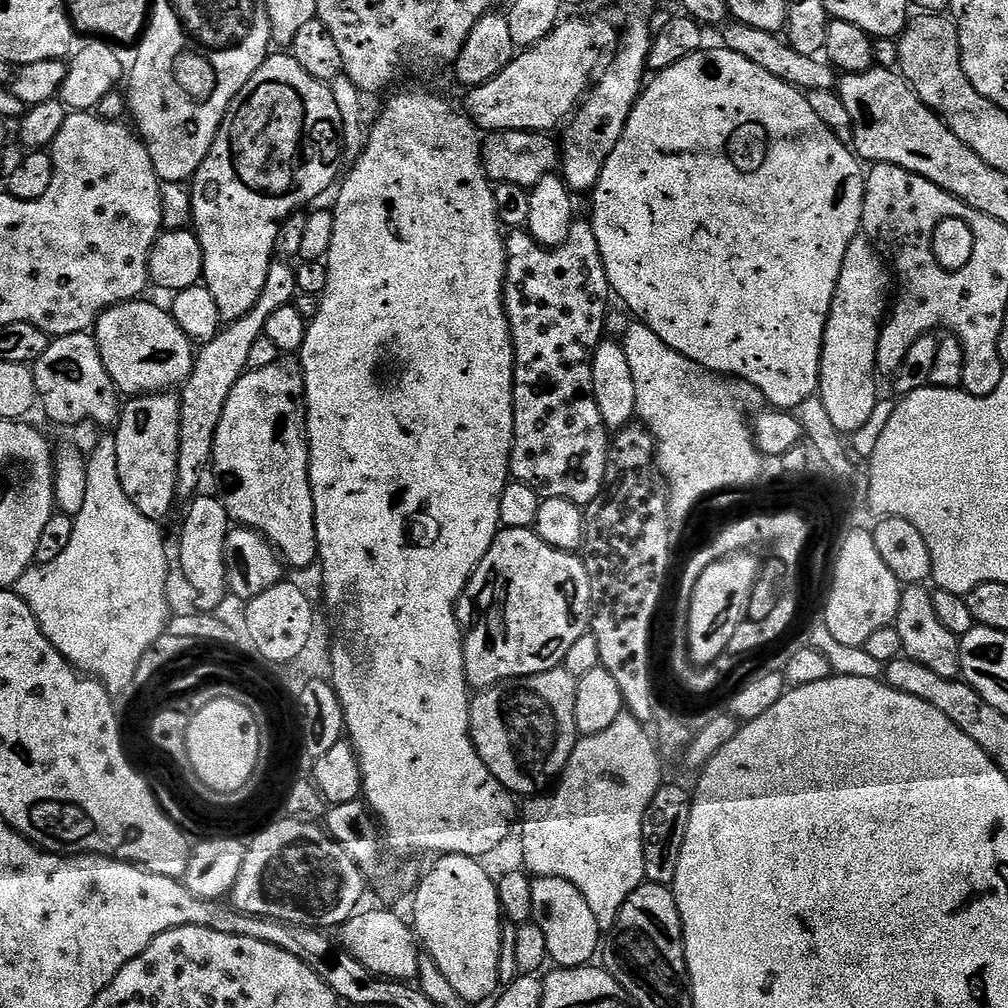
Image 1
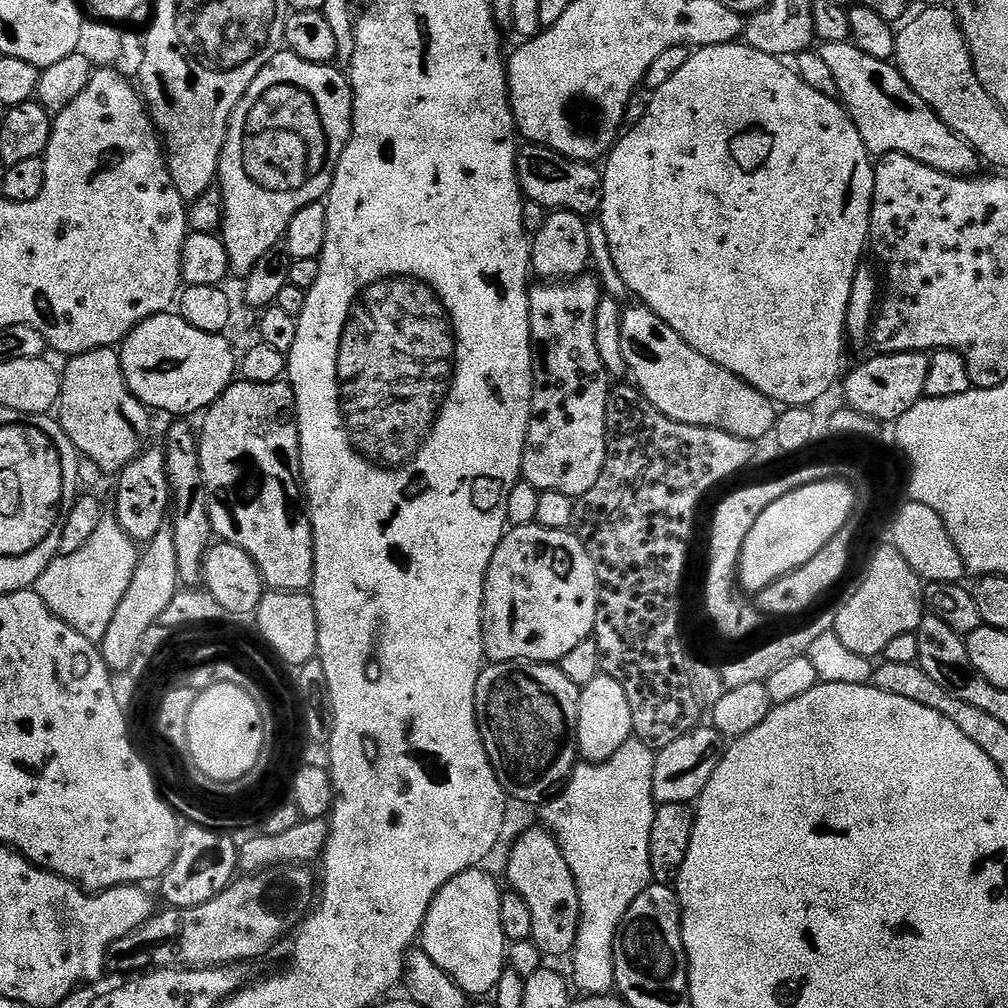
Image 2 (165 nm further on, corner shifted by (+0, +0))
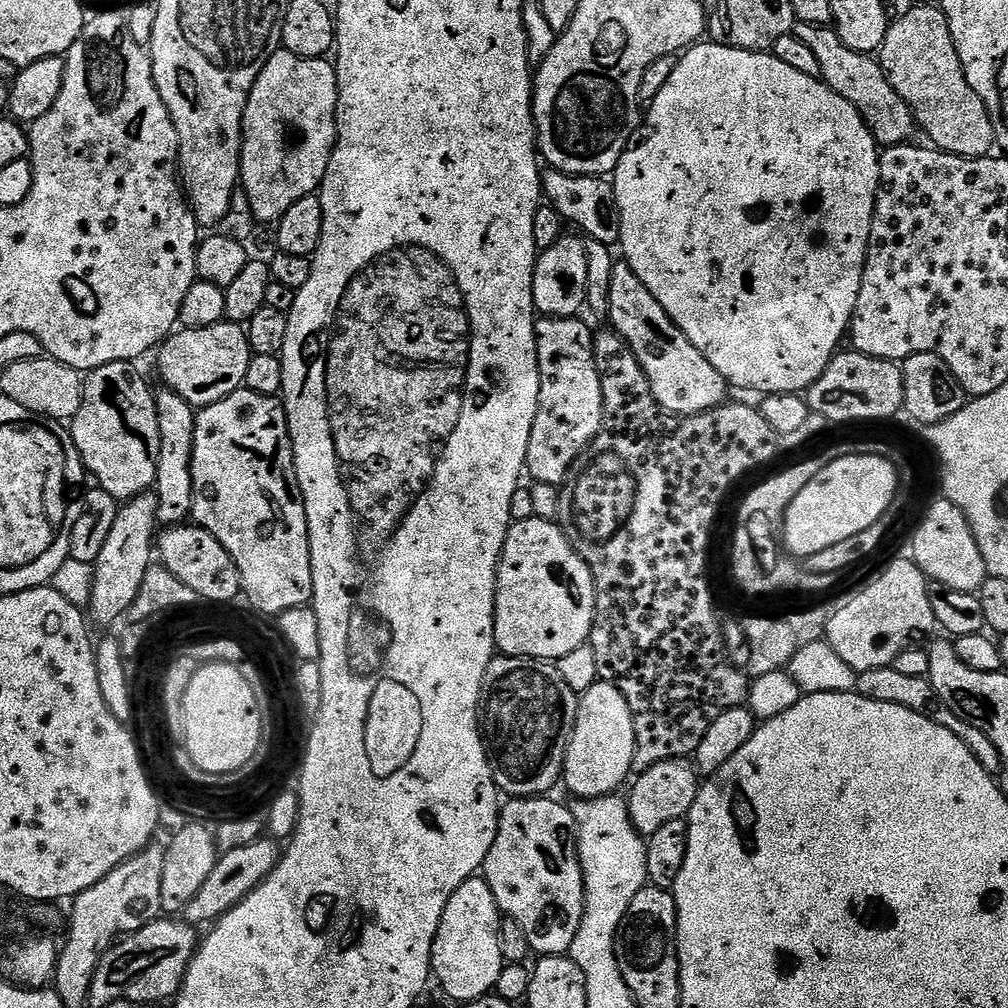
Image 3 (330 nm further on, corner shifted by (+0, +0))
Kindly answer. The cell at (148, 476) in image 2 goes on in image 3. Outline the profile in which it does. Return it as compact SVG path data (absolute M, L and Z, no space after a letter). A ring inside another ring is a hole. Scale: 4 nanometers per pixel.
M146 491L133 500L121 503L118 518L110 529L110 538L102 554L98 554L92 573L92 611L91 619L100 624L112 624L123 617L126 610L138 598L138 590L146 578L149 568L154 564L154 541L158 536L156 515L158 502L151 491Z

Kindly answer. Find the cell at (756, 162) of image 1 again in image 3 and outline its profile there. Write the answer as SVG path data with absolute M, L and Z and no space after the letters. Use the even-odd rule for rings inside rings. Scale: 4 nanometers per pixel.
M721 42L721 44L704 43L697 43L695 46L687 49L677 59L674 66L674 74L670 74L670 79L666 81L666 86L662 86L662 90L658 90L658 94L650 101L650 108L652 108L652 133L649 134L648 140L642 141L641 144L639 142L633 143L630 148L630 154L625 155L616 171L611 173L610 183L616 195L616 205L620 213L622 213L618 248L619 251L624 251L624 256L622 256L623 263L628 264L630 270L634 270L634 274L638 274L638 278L642 278L646 290L650 290L650 294L654 294L654 298L658 298L658 303L661 304L662 310L666 310L666 314L670 314L670 318L678 326L678 330L682 330L682 334L686 334L686 338L690 338L690 342L694 342L694 346L700 351L702 358L706 358L706 362L710 362L710 366L714 366L714 370L718 370L722 374L722 378L728 381L733 389L749 388L752 392L760 392L759 394L804 394L807 393L814 382L818 382L818 378L826 370L826 366L832 361L833 356L836 355L841 347L840 339L843 336L845 339L852 322L854 306L858 306L858 290L862 290L862 274L864 273L864 263L868 257L870 226L874 218L876 195L880 189L881 149L877 145L874 134L866 126L862 114L858 114L858 110L854 105L846 102L846 98L842 98L842 94L838 94L830 85L825 84L823 80L810 74L801 74L799 70L794 70L794 66L786 66L786 62L778 62L778 58L768 52L751 52L741 48L733 48L727 42Z

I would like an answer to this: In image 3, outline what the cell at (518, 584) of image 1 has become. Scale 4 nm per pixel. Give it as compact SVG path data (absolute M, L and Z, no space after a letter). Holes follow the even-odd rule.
M517 520L508 537L496 571L496 646L505 656L555 662L570 650L589 643L596 617L596 583L587 562L572 549L559 523L550 520Z

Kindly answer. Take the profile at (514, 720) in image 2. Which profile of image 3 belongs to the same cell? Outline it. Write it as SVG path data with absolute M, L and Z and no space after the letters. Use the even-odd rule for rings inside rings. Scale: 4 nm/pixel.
M503 654L493 658L486 670L482 693L482 735L492 761L492 777L505 797L542 796L561 783L568 739L576 725L577 703L578 694L562 682L562 674L558 674L555 663Z

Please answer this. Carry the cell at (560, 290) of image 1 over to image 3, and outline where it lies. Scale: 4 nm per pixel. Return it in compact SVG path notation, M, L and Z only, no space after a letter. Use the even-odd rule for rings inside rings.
M546 316L536 321L536 353L538 354L538 366L540 367L540 401L538 402L538 414L534 418L534 426L530 430L530 446L528 447L528 462L526 465L527 475L538 484L563 485L568 480L568 472L573 464L580 459L588 450L589 444L599 434L604 426L604 399L602 398L602 382L596 369L596 355L594 354L593 329L588 329L583 324L583 319L575 316Z

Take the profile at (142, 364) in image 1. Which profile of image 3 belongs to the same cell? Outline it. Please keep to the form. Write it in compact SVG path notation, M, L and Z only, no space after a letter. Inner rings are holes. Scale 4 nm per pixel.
M221 322L205 328L181 327L158 349L163 387L186 398L193 409L202 409L241 388L253 354L248 345L248 333L239 323Z

